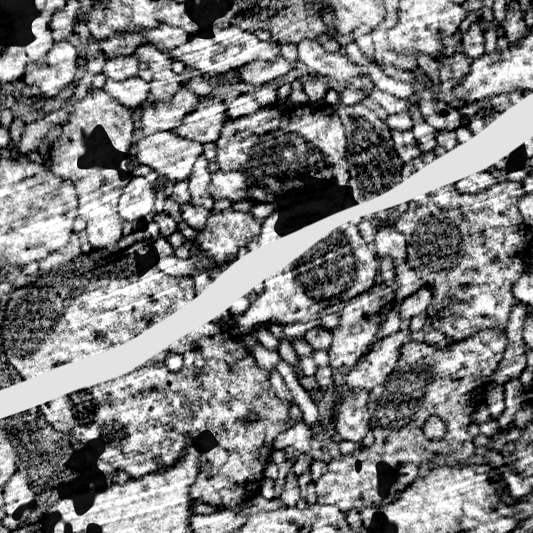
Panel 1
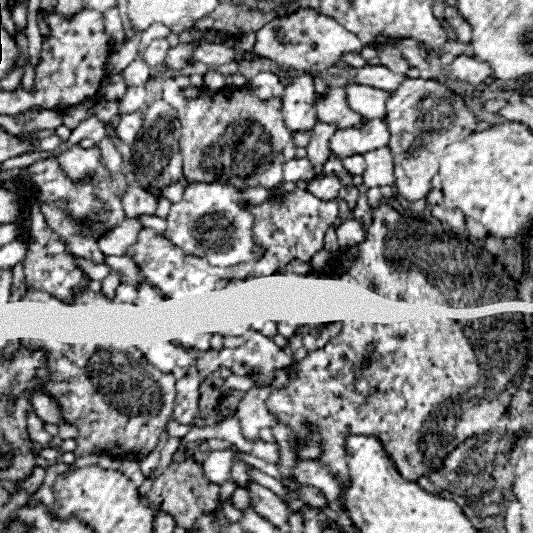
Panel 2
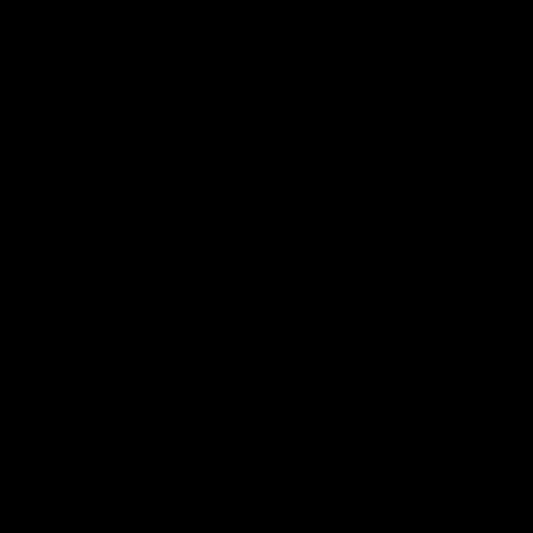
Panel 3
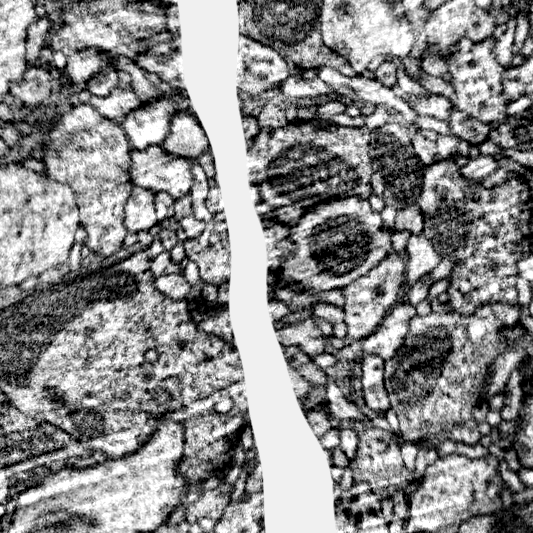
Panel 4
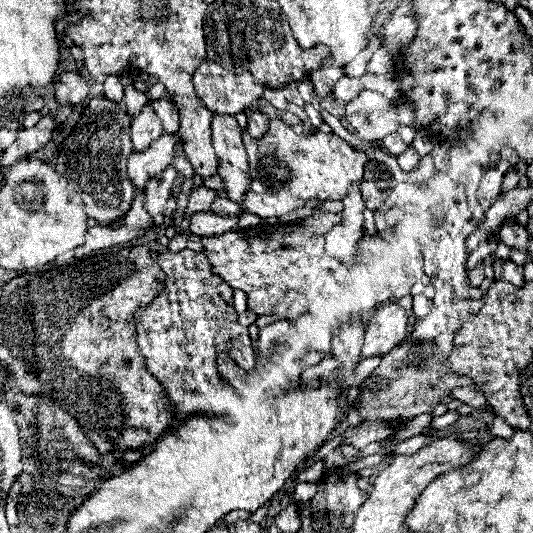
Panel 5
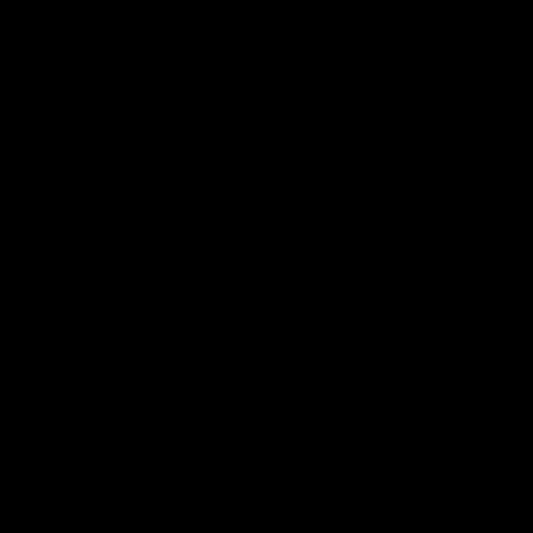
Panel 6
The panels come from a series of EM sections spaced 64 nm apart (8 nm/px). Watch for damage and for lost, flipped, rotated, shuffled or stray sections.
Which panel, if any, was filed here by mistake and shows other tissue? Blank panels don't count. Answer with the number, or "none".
none

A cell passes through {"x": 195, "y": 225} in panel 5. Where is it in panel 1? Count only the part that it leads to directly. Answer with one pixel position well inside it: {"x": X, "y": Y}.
{"x": 196, "y": 216}

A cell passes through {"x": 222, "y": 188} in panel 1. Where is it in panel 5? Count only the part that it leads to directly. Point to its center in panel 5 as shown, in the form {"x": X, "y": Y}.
{"x": 224, "y": 207}

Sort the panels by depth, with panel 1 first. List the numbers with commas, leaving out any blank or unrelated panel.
1, 4, 2, 5

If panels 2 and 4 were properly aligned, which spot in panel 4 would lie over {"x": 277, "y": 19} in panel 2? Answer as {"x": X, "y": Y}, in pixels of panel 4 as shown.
{"x": 268, "y": 53}

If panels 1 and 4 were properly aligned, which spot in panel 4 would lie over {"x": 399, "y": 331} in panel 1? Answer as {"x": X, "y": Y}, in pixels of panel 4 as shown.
{"x": 408, "y": 306}

